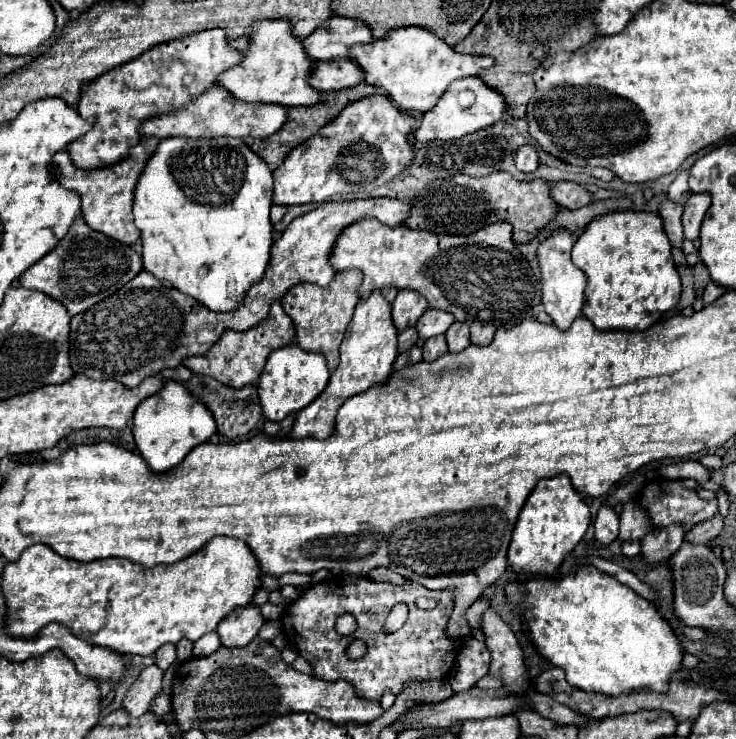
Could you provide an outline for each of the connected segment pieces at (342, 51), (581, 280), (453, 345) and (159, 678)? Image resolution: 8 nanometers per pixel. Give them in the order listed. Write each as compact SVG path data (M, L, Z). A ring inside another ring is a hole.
M335 17L329 25L315 29L305 39L305 51L317 61L333 61L333 59L351 59L349 49L357 43L373 43L371 29L361 19Z
M555 231L547 241L543 241L537 249L539 265L541 265L541 293L543 293L543 307L547 315L559 329L571 327L573 319L581 315L585 303L585 285L587 277L581 269L571 263L571 247L573 237L567 231Z
M453 323L449 327L449 331L445 333L447 339L447 347L451 353L459 353L465 347L469 347L469 329L467 323Z
M155 665L147 667L137 677L133 687L127 691L123 709L127 709L129 715L133 717L141 717L143 713L147 713L151 707L151 699L155 699L155 695L159 695L161 691L161 683L163 683L163 671Z

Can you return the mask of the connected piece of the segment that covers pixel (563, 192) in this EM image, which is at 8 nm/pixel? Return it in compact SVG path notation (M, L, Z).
M555 183L551 187L551 197L569 209L579 209L593 203L593 195L579 183Z

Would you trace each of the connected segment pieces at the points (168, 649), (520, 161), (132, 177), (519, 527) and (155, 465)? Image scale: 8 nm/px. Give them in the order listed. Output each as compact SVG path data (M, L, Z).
M167 643L167 645L163 645L157 653L155 653L155 657L157 657L157 665L159 667L163 667L163 671L167 671L173 663L175 663L175 645L173 643Z
M523 145L519 151L517 151L517 157L515 157L515 167L523 173L533 173L537 167L539 167L539 157L537 157L537 151L533 145Z
M155 137L143 138L137 147L133 147L131 155L127 159L123 159L121 163L113 165L113 167L105 167L105 169L95 169L95 171L83 171L79 167L73 165L71 157L67 151L61 151L53 157L55 165L59 167L61 171L61 179L59 183L65 187L65 189L73 189L81 195L81 209L83 209L83 219L85 223L111 237L111 239L117 239L121 243L127 243L127 245L133 245L135 241L139 241L141 237L141 231L135 227L133 223L133 215L131 215L131 207L133 207L133 193L135 193L135 185L141 177L141 171L145 169L147 161L151 159L153 155L153 149L157 149L159 141Z
M567 475L541 479L519 513L507 553L509 567L519 575L521 573L545 575L545 577L555 575L563 559L583 539L589 523L591 523L589 507L585 505L581 495L573 489Z
M167 381L163 391L139 403L133 415L135 445L153 471L169 471L171 467L179 465L195 445L209 441L215 433L215 419L207 407L203 407L201 401L191 397L191 393L187 393L187 389L175 381Z

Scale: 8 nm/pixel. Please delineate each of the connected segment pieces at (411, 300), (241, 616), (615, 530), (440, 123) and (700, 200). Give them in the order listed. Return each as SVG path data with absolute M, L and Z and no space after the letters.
M399 291L393 301L393 325L401 333L407 327L413 327L417 319L427 311L427 299L417 291Z
M257 605L239 607L219 623L217 635L225 647L243 647L257 635L263 623L265 619Z
M603 505L595 519L595 539L609 545L619 535L619 515L613 507Z
M467 77L449 85L449 89L439 99L439 103L423 115L413 135L415 135L415 141L433 141L433 139L451 141L451 139L459 139L463 135L475 133L479 129L491 127L495 121L499 121L507 113L509 113L509 107L503 95L499 95L499 91L495 91L493 87L485 87L485 83L479 77Z
M693 193L683 209L683 233L685 239L695 241L699 237L701 221L711 205L711 195L709 193Z

